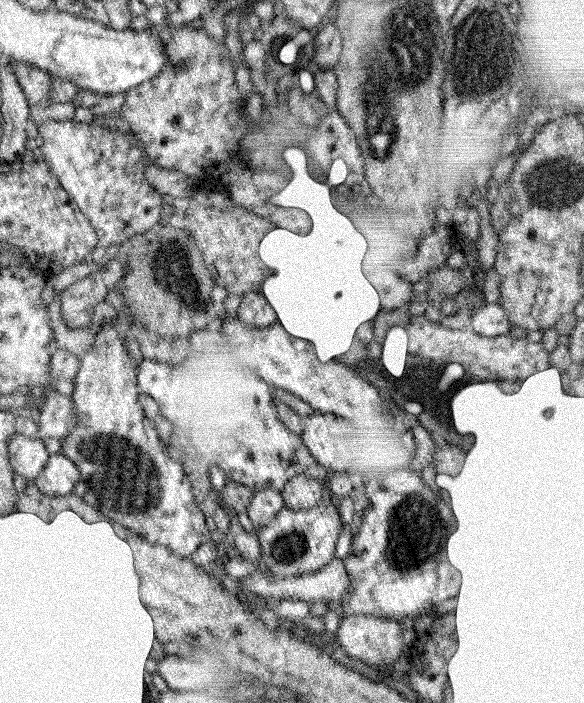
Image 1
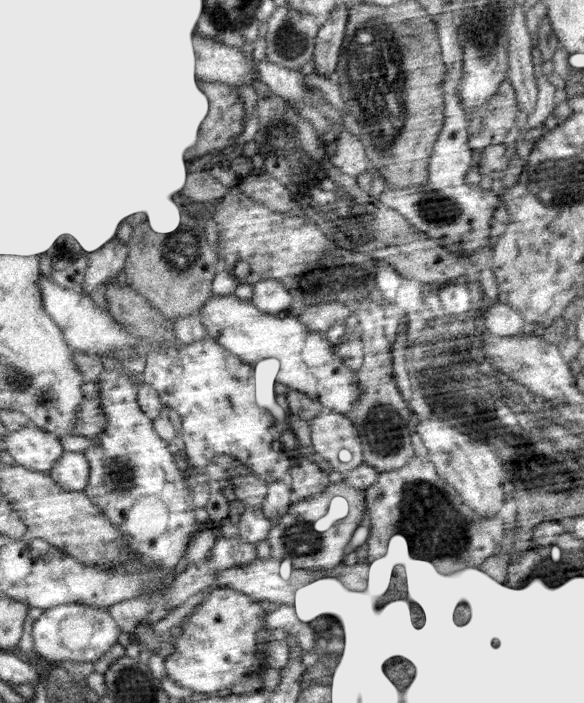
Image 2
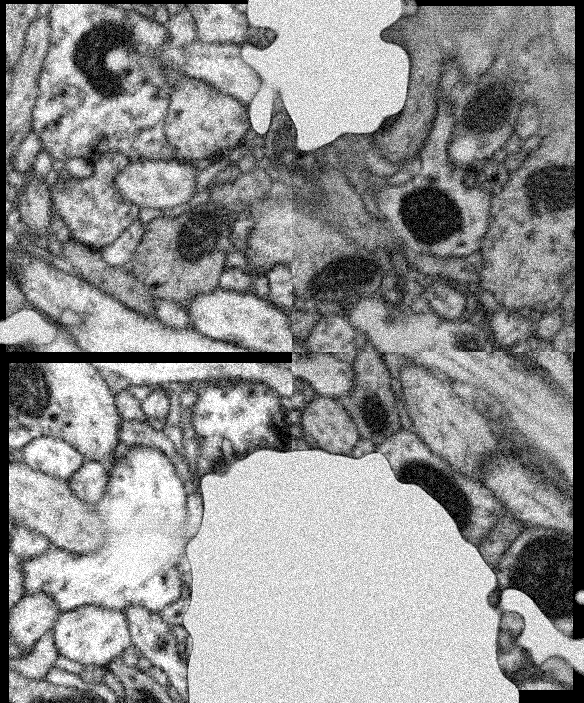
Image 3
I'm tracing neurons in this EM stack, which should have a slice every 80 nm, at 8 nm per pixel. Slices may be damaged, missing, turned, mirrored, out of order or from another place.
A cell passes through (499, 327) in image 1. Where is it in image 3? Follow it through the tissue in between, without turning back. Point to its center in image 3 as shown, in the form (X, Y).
(509, 327)

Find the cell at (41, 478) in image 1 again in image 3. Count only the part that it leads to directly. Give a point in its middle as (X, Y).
(89, 482)

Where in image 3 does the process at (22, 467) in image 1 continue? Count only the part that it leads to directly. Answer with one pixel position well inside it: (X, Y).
(51, 456)

